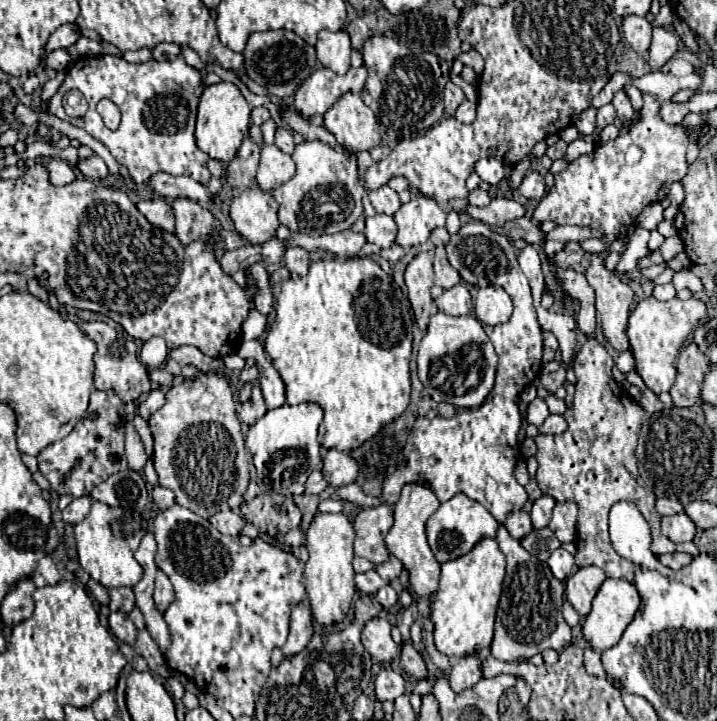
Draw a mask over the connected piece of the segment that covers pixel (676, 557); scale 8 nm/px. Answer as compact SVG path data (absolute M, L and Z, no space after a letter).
M669 553L669 555L663 555L663 557L659 557L659 561L663 563L663 565L667 565L667 567L671 567L671 569L681 569L681 567L685 567L685 565L689 565L691 561L693 561L693 557L689 555L689 553Z

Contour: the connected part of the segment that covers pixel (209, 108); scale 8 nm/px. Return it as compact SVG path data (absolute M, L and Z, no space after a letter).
M221 81L205 87L197 109L197 129L195 129L197 147L205 151L209 157L219 159L221 163L227 165L235 157L243 137L247 135L249 115L251 115L251 107L235 83Z

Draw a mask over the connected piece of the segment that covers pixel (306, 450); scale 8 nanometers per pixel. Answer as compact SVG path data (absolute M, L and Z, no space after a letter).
M299 403L295 407L281 405L267 411L255 425L249 427L245 437L245 447L253 455L253 465L261 483L275 493L281 493L283 479L289 475L293 481L305 481L311 471L321 467L321 445L317 441L317 429L321 425L321 407L315 403Z

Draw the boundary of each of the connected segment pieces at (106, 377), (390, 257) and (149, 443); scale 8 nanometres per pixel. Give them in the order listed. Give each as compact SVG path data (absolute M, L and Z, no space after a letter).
M49 295L49 307L59 311L63 319L71 319L77 323L77 327L97 343L97 353L95 353L95 387L101 391L115 391L119 395L119 399L123 401L123 405L137 401L141 393L147 393L149 387L149 375L147 375L147 367L143 367L143 363L139 361L139 347L135 343L135 339L131 337L119 337L117 331L113 327L109 327L103 321L79 321L77 315L69 313L55 295Z
M394 243L390 248L381 250L381 256L389 262L396 263L404 257L404 250Z
M137 415L137 417L133 419L133 425L135 425L135 431L139 433L139 437L141 437L143 443L145 443L147 455L151 455L151 451L153 451L153 437L151 437L151 431L149 431L147 421L145 421L141 415Z

